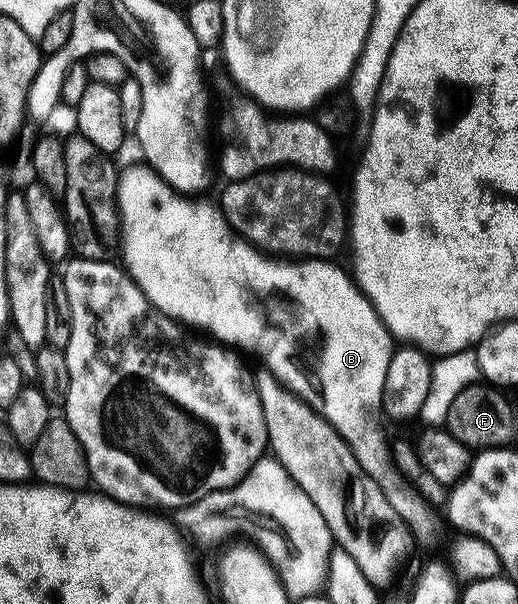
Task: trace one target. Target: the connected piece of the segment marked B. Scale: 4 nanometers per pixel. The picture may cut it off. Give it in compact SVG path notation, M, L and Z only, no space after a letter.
M149 166L142 167L122 169L119 172L121 260L125 265L127 275L133 278L133 282L137 282L137 286L143 291L149 303L158 312L165 313L169 319L180 321L192 329L200 328L203 331L200 333L206 334L208 337L214 338L218 343L230 346L232 349L252 348L253 351L259 352L260 356L267 362L265 364L266 369L274 373L283 384L286 384L291 392L297 393L306 404L311 405L320 416L326 418L337 430L337 434L341 434L341 438L347 443L349 450L353 450L353 458L357 458L361 470L365 470L365 474L369 474L369 478L373 478L373 482L377 482L377 486L381 486L381 494L385 494L385 499L389 501L389 506L393 506L395 513L404 520L407 524L407 529L415 533L417 540L419 538L421 543L429 543L431 535L435 532L436 509L423 499L418 487L395 467L395 461L392 459L392 445L389 441L387 442L387 436L383 433L382 426L379 425L379 412L381 416L381 409L383 408L385 374L389 374L389 362L391 361L391 355L395 353L396 345L393 343L391 331L383 325L381 318L375 313L375 307L369 303L363 291L359 289L358 284L355 283L348 273L346 276L341 269L334 268L331 265L332 261L330 259L309 260L305 258L300 262L278 262L276 259L268 258L259 252L258 249L235 235L235 231L227 225L227 219L223 216L222 211L214 203L211 203L212 205L197 204L193 201L196 199L188 198L186 195L170 188Z

